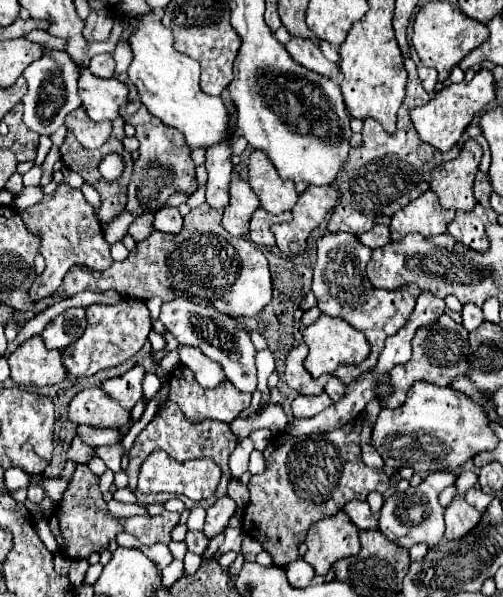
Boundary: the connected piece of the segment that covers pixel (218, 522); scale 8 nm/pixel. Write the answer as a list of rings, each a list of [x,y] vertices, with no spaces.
[[[222,496],[216,500],[216,504],[212,508],[208,508],[208,514],[206,514],[206,522],[204,522],[204,536],[206,538],[214,538],[216,534],[220,534],[228,520],[234,516],[234,510],[236,510],[236,502],[230,498],[230,496]]]

